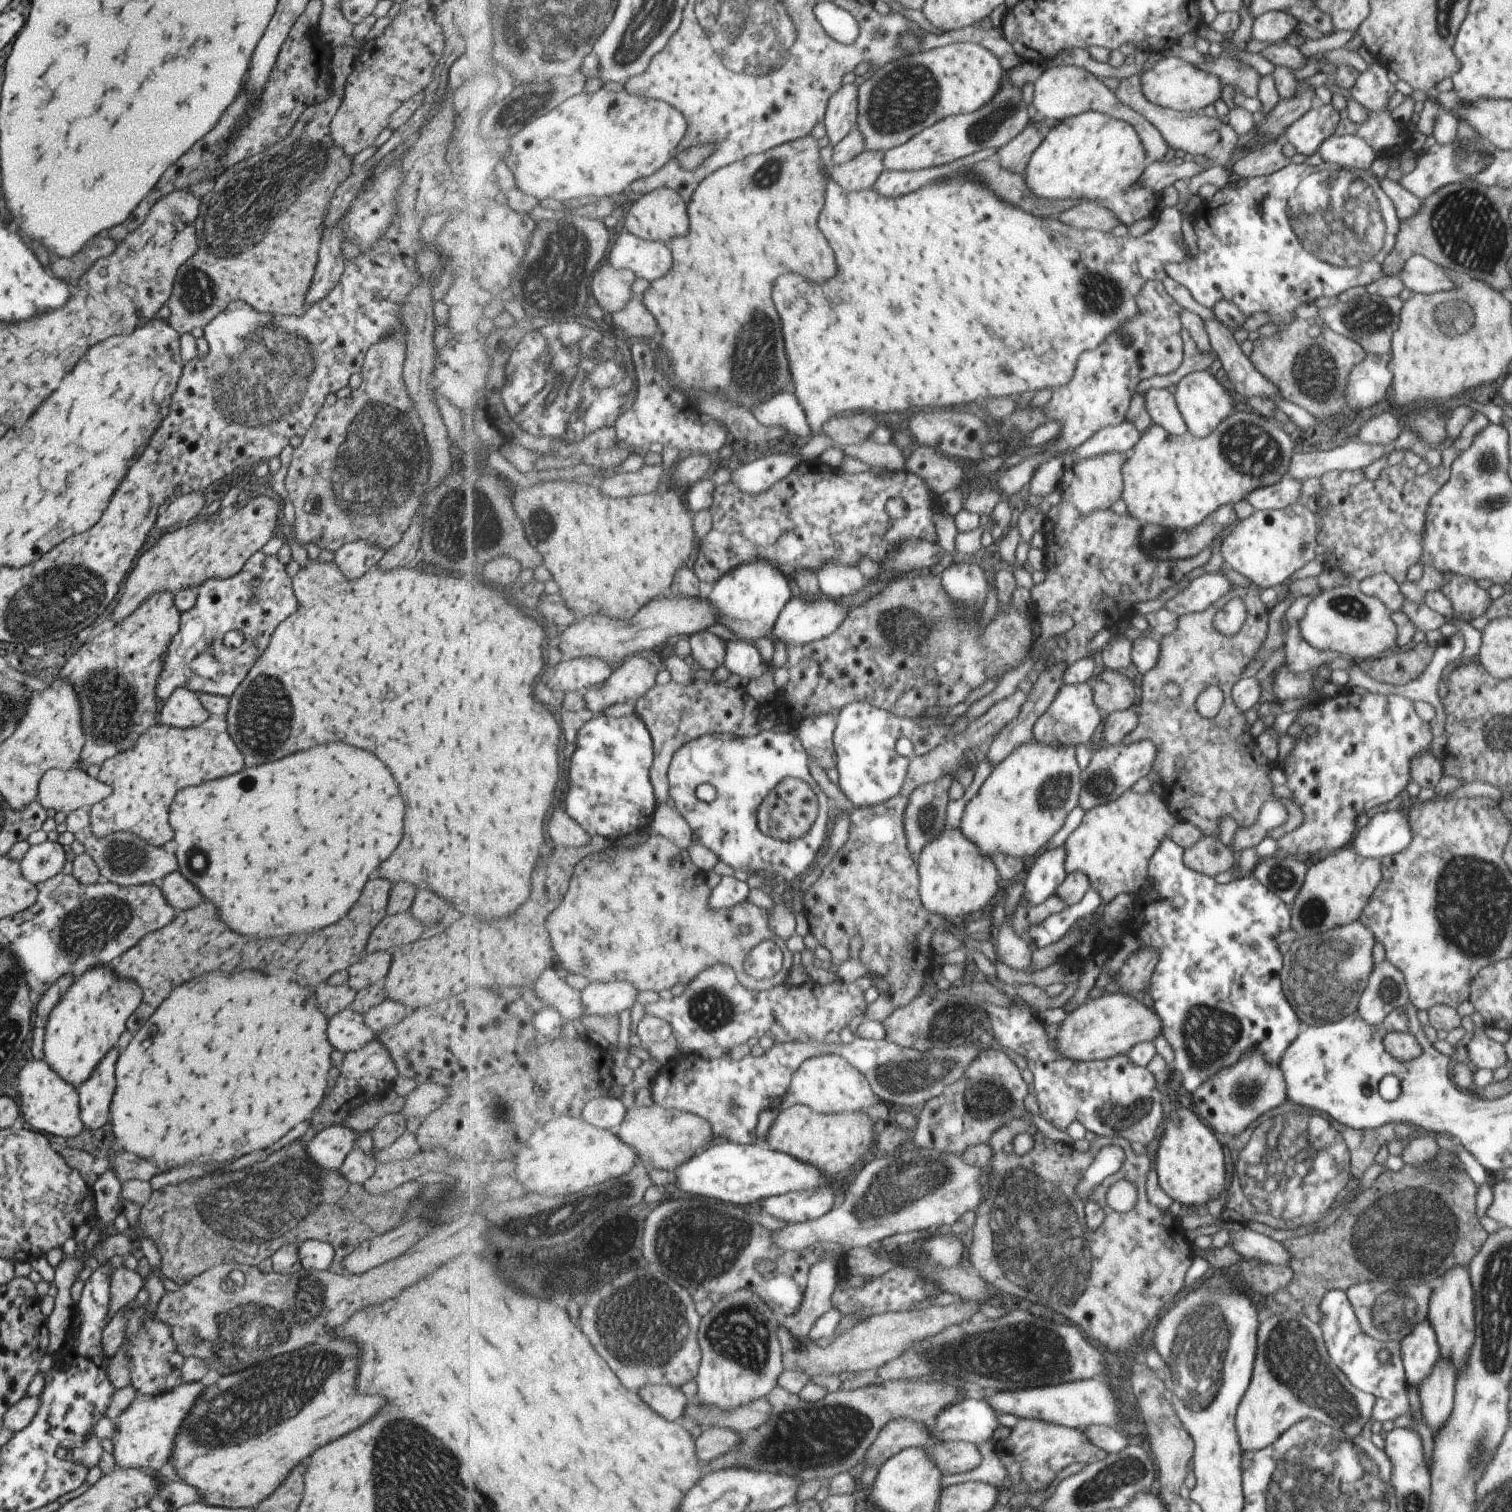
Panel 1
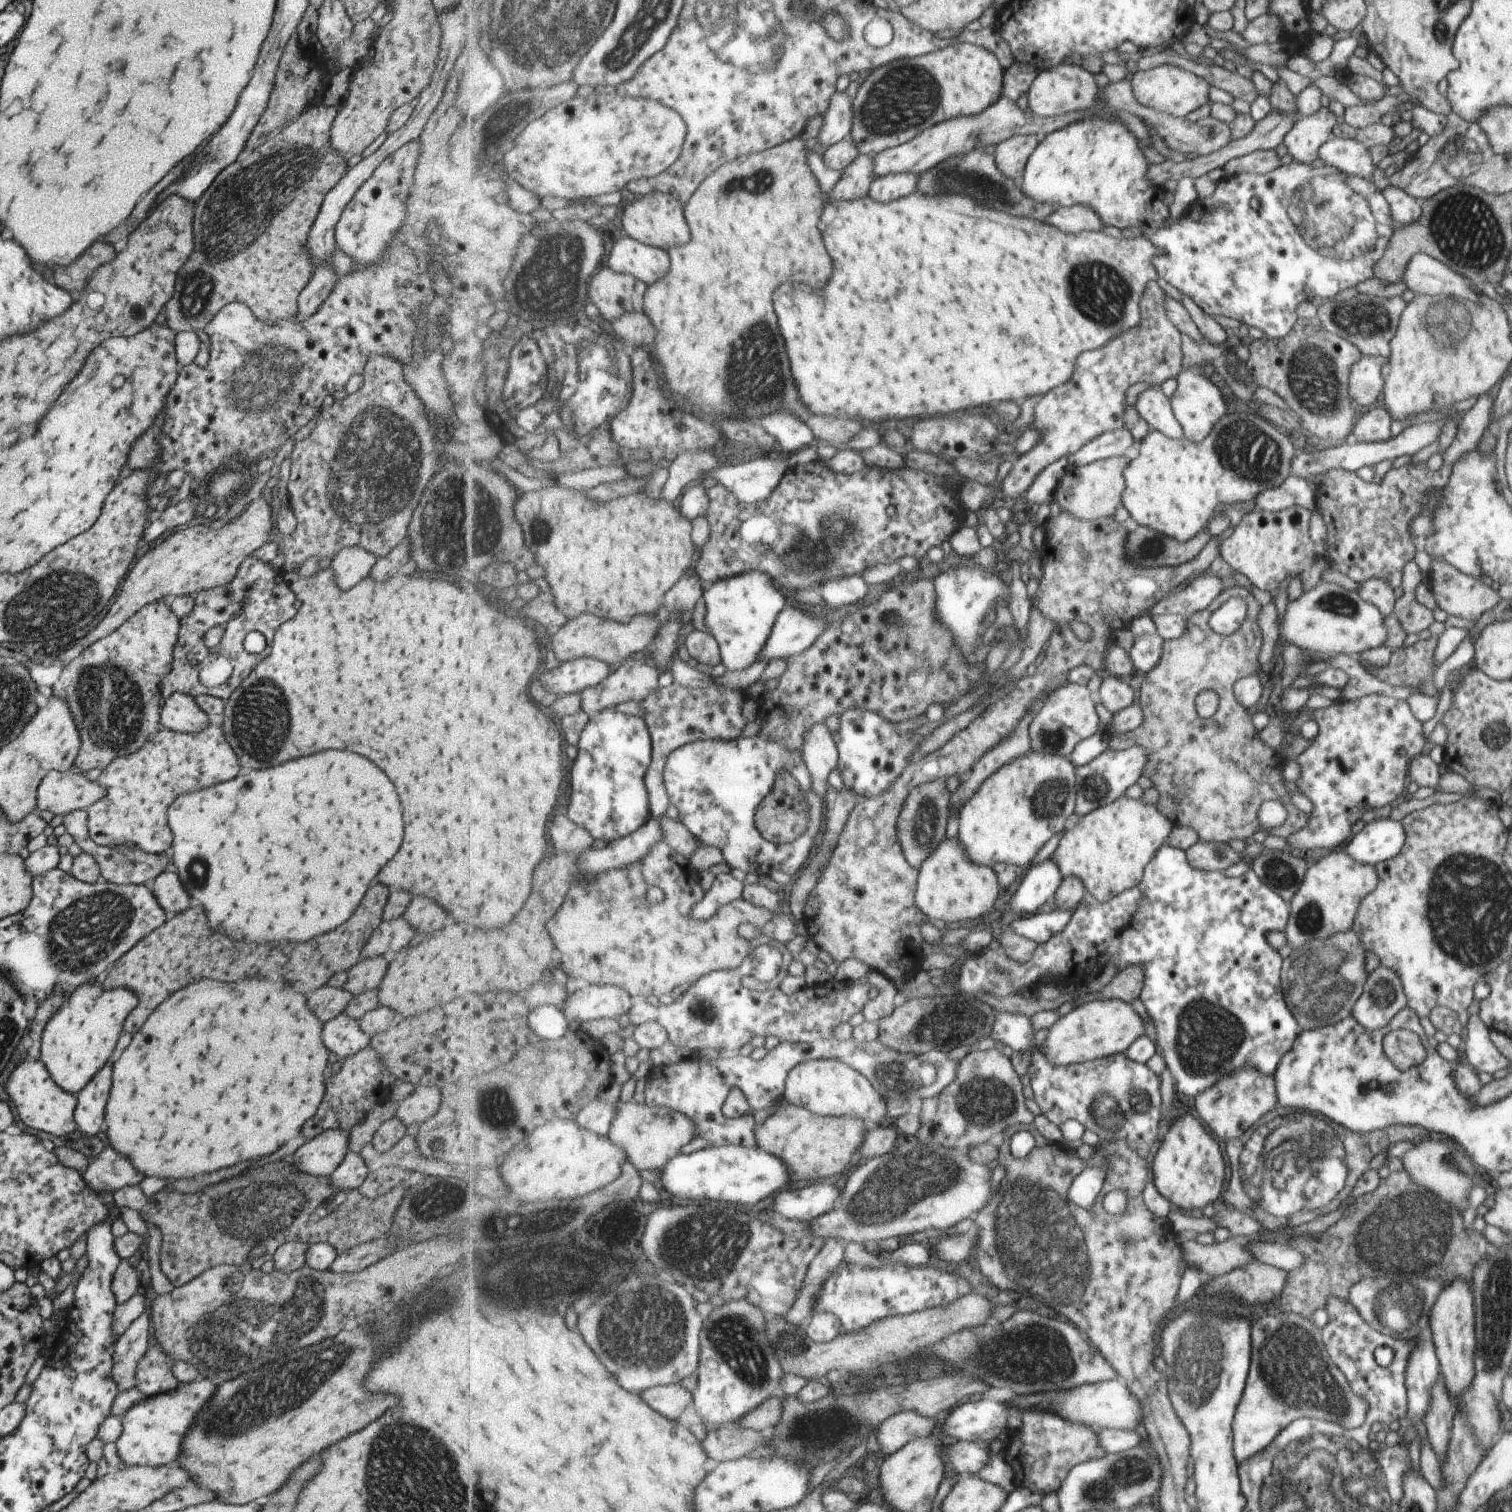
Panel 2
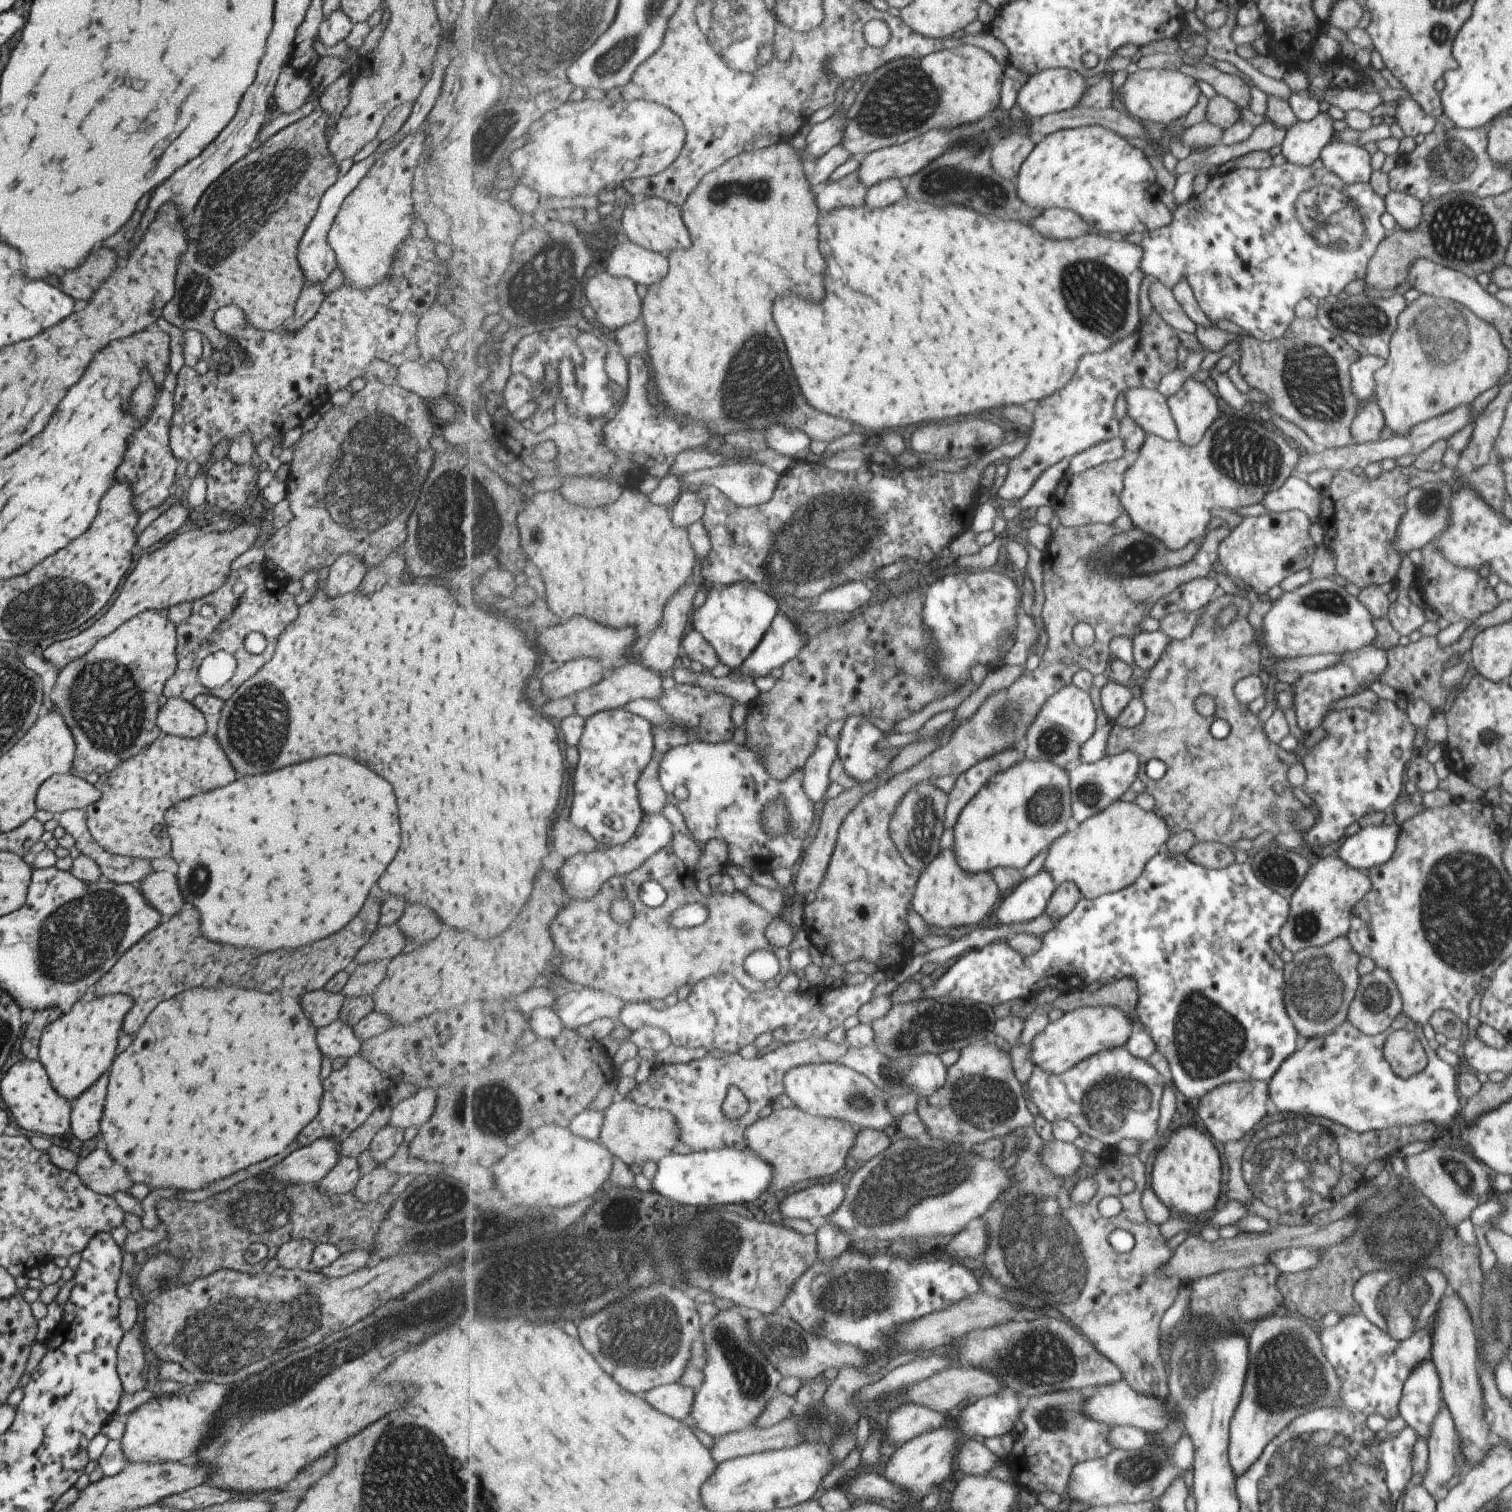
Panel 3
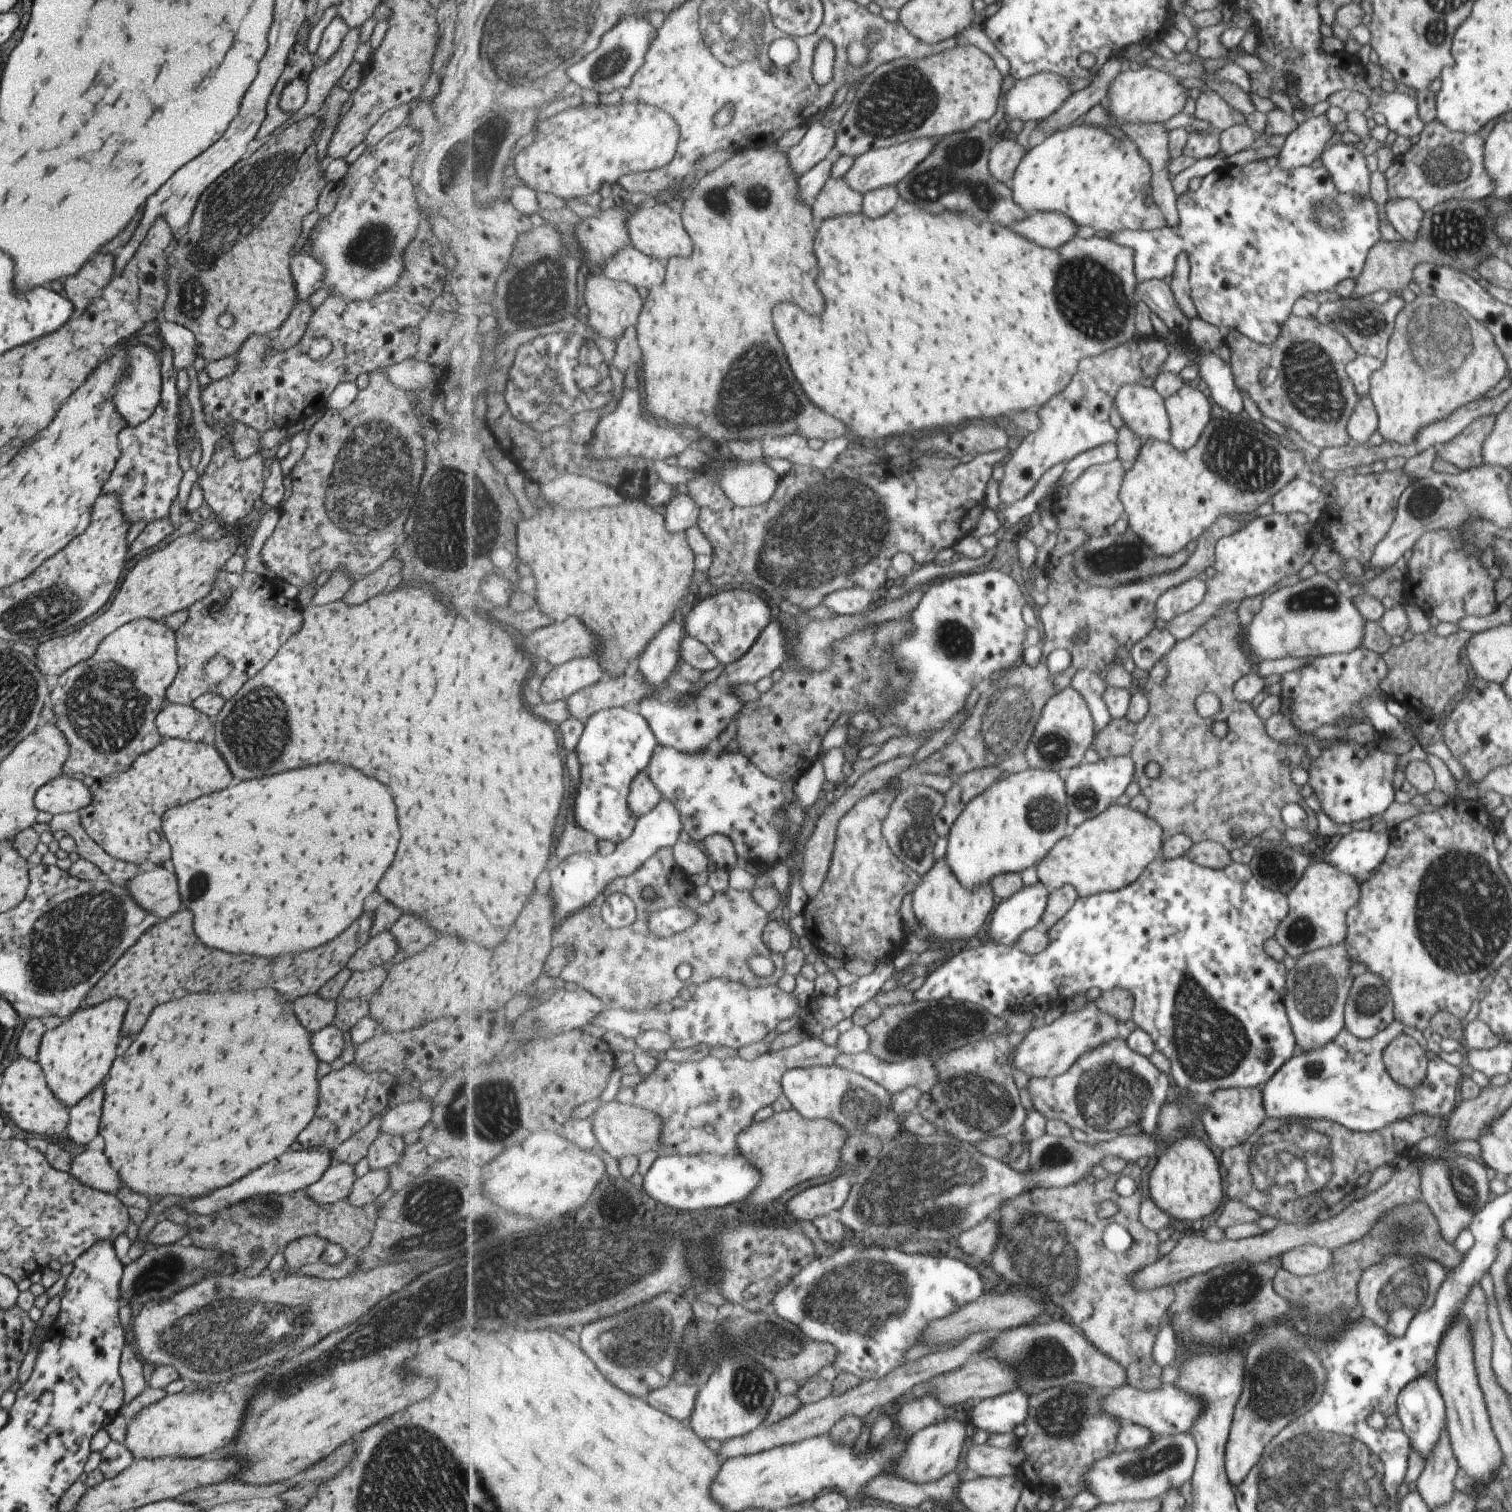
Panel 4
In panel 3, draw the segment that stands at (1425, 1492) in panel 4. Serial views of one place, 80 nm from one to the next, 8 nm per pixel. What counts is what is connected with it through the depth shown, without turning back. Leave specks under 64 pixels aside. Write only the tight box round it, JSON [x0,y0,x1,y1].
[1420,1400,1457,1500]

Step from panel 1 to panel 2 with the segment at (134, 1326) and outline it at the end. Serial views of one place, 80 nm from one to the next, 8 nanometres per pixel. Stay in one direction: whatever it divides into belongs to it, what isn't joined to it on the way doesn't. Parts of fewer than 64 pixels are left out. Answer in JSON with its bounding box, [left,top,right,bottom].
[134,1334,177,1397]

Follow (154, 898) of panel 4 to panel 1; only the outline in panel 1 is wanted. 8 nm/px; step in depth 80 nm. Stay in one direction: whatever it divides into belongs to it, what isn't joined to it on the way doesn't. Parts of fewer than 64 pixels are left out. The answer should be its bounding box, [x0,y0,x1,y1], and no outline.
[157,870,203,914]

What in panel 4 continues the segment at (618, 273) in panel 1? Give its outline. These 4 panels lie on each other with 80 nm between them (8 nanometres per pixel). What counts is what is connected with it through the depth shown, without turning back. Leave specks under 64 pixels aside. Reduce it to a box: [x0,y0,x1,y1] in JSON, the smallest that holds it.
[581,272,644,338]

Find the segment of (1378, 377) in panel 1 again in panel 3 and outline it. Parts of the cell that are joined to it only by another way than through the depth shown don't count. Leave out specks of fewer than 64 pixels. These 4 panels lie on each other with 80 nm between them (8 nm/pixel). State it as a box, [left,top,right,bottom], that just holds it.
[1351,355,1385,402]

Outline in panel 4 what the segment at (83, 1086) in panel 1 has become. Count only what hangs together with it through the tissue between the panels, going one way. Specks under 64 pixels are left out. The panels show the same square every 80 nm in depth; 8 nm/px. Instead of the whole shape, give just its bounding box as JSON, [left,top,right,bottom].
[67,1084,103,1145]

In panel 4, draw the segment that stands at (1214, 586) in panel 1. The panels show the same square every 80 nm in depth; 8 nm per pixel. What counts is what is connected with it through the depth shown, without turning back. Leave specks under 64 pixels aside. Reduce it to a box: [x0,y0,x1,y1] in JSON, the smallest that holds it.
[1156,578,1207,623]

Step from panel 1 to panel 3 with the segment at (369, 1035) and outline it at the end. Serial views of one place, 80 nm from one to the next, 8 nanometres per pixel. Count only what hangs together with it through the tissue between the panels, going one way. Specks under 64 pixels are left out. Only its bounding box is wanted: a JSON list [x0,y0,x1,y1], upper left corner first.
[317,1019,360,1061]

